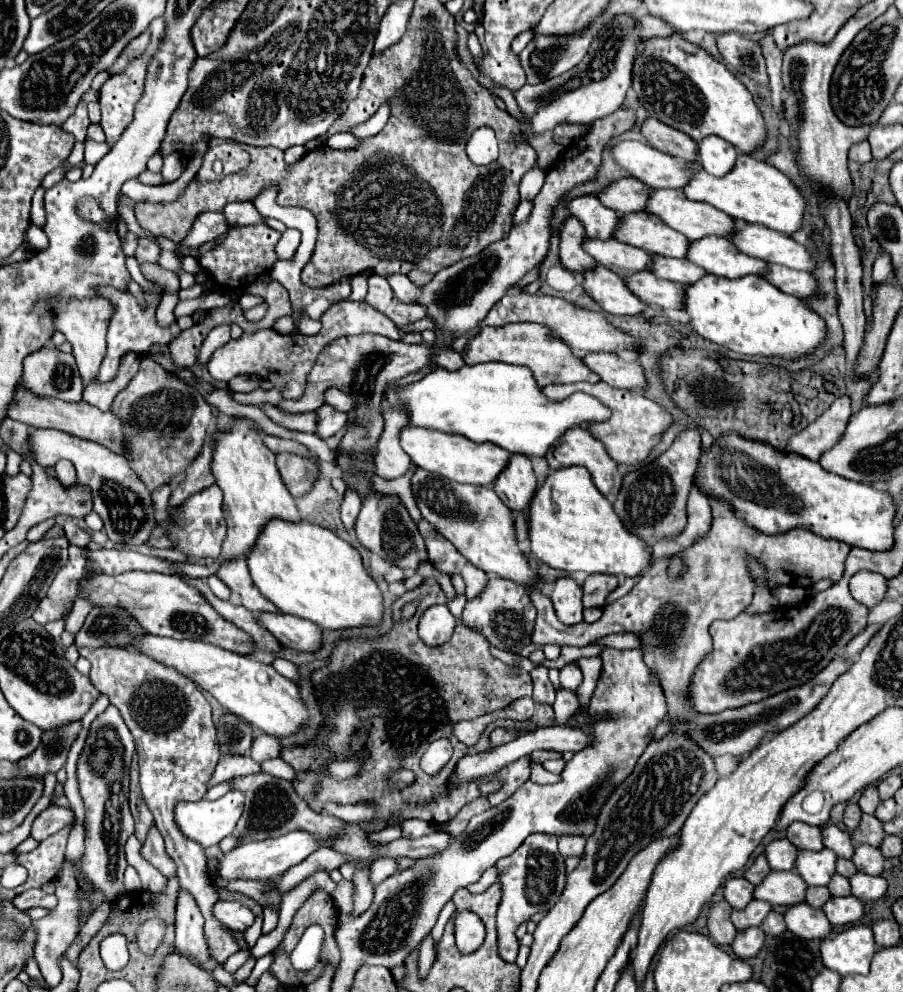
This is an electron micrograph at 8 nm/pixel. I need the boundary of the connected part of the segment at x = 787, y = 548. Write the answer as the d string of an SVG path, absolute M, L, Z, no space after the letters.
M710 500L710 508L710 530L696 538L690 548L676 554L680 560L684 560L684 572L676 580L670 580L668 564L672 556L654 560L650 570L640 576L634 588L626 596L608 604L602 618L594 624L580 622L576 628L560 624L550 598L540 588L532 588L530 598L538 610L532 642L540 646L588 646L614 632L636 632L642 638L644 662L662 684L670 708L668 716L672 716L672 720L690 720L696 716L696 712L684 704L684 692L692 672L696 670L696 664L700 664L700 660L712 650L712 638L708 632L710 624L718 618L736 618L754 596L756 580L748 570L748 558L758 560L766 568L766 582L772 590L774 586L782 584L810 586L822 578L838 582L844 572L844 560L852 550L852 546L848 548L848 544L840 540L826 540L816 536L808 528L792 528L776 536L762 534L760 530L748 526L728 504L720 500Z

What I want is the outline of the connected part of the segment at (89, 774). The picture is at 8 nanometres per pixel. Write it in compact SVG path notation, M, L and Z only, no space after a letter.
M108 706L90 726L90 734L86 738L86 746L78 760L78 784L80 796L86 808L84 830L86 830L86 854L82 860L82 872L108 896L108 900L116 900L116 896L124 894L124 844L128 836L134 832L134 818L128 808L128 770L134 754L134 740L128 732L120 712L116 706Z

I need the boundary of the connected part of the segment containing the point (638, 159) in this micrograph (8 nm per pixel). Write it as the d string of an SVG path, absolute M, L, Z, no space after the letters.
M620 142L612 150L616 162L634 178L650 188L684 188L692 180L692 170L680 162L642 142Z

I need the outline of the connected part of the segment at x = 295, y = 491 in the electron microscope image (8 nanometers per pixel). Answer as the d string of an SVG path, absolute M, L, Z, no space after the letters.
M280 452L276 454L276 464L282 474L282 480L288 488L288 492L294 498L302 498L306 492L310 492L312 484L318 478L318 464L306 456L290 454L290 452Z

